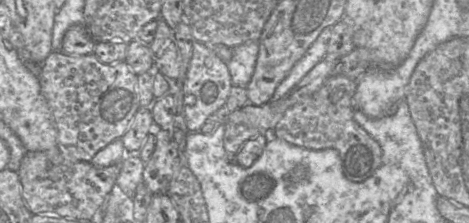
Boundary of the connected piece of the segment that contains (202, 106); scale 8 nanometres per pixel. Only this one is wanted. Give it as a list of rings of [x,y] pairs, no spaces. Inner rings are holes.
[[[195,41],[188,71],[182,82],[184,117],[190,132],[199,132],[210,115],[225,106],[232,88],[231,76],[226,65],[211,47]]]

